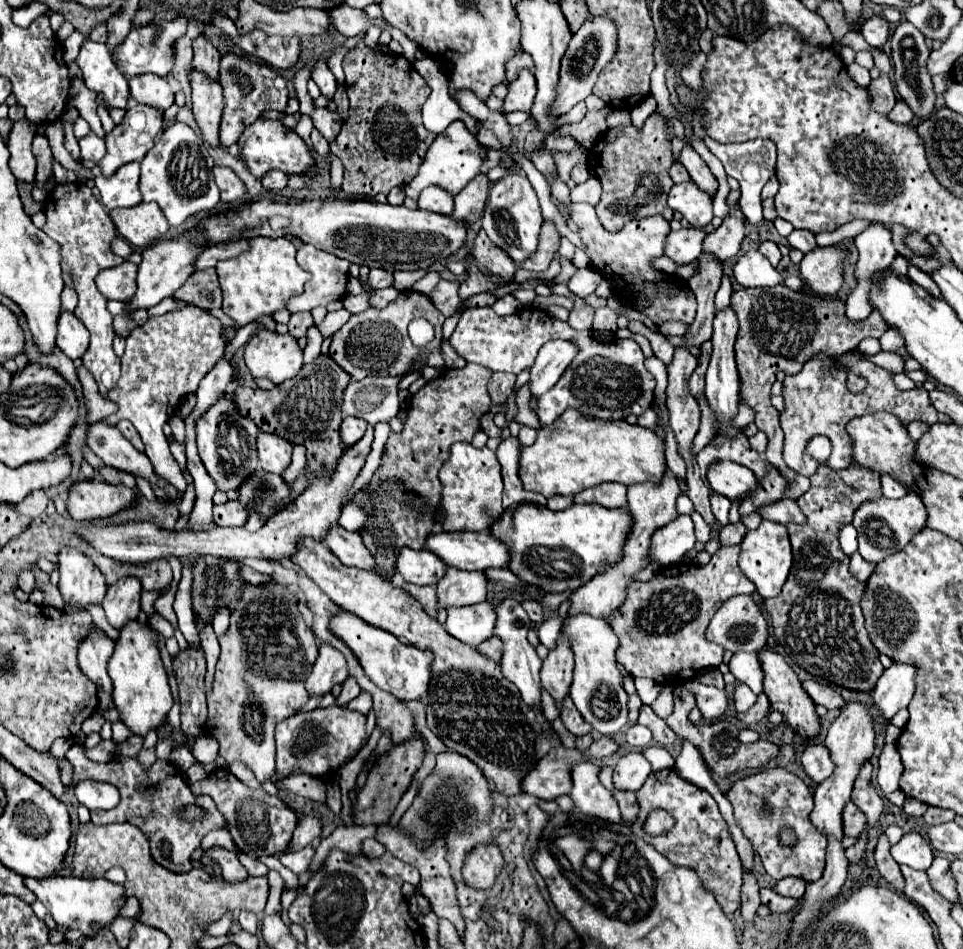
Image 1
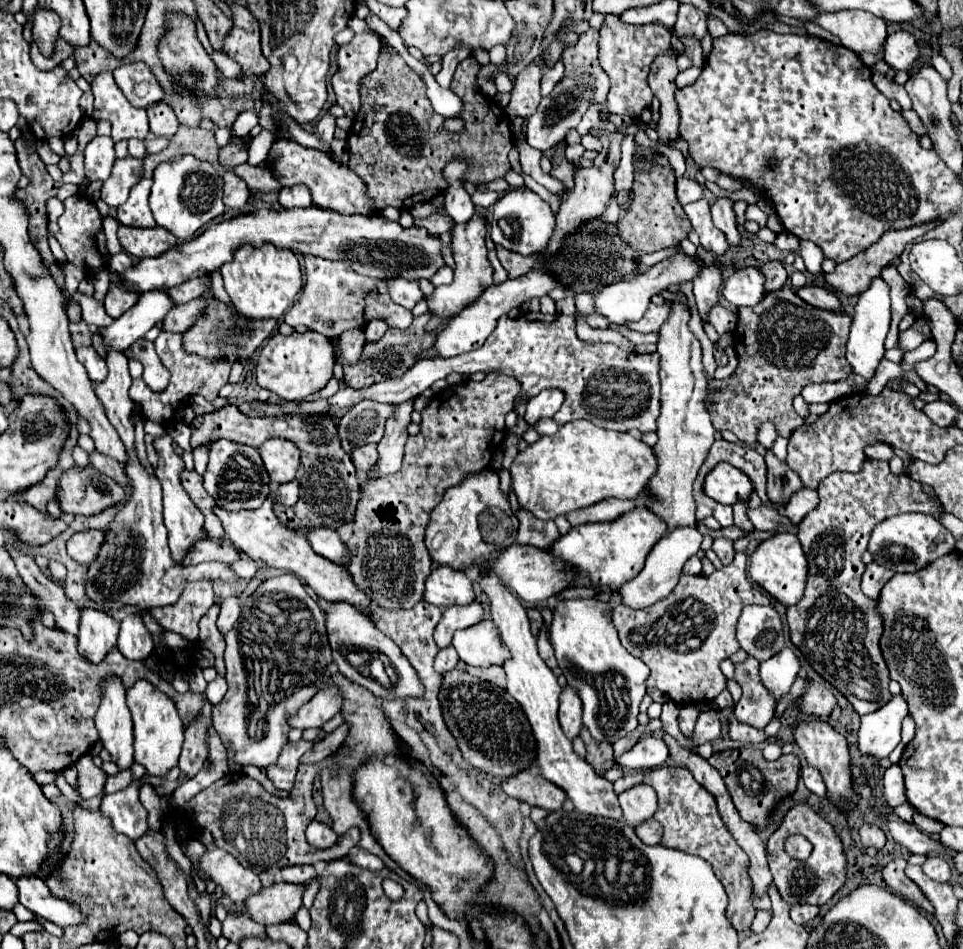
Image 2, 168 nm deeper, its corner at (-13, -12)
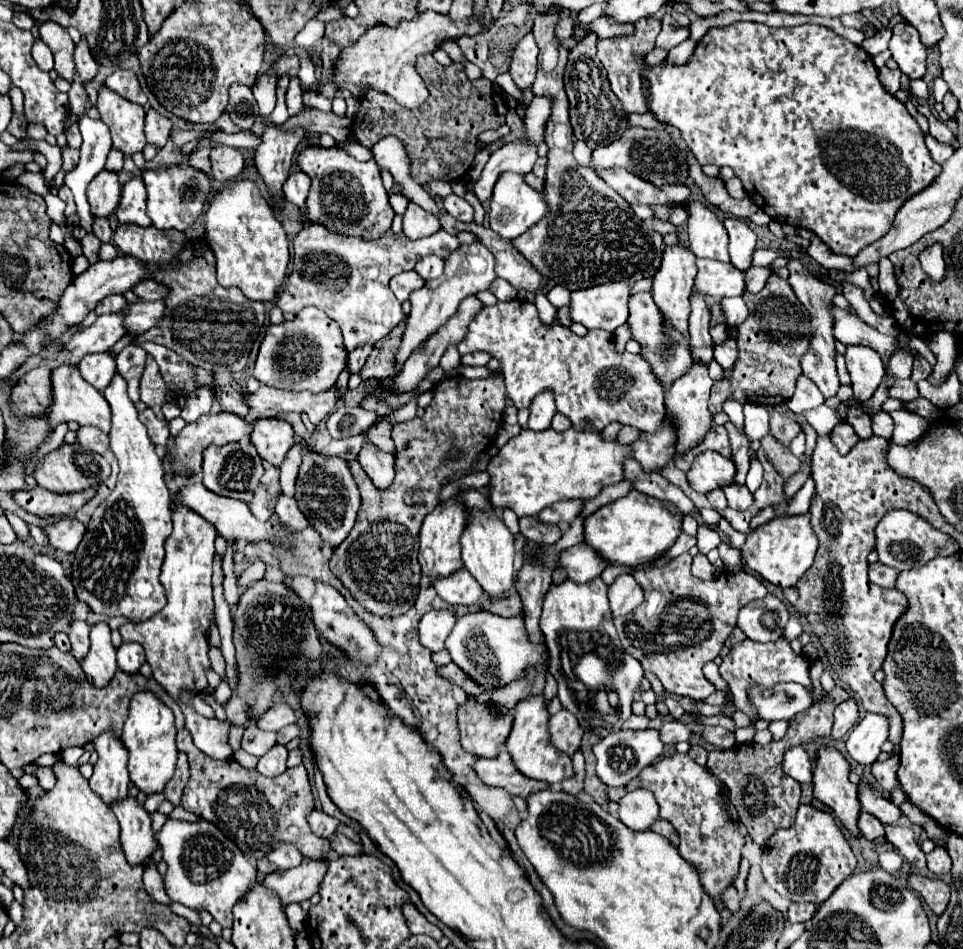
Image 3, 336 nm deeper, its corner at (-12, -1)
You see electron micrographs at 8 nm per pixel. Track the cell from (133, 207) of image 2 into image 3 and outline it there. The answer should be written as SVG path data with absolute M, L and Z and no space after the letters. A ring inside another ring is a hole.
M135 176L133 180L129 180L123 186L123 194L121 194L121 202L117 208L117 220L119 224L137 224L137 226L151 226L151 220L145 212L145 200L147 200L147 192L145 192L145 184L141 180L141 176Z

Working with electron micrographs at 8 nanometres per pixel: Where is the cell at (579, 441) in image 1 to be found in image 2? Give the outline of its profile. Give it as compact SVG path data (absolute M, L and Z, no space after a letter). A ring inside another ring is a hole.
M580 419L562 425L556 435L540 437L538 443L520 451L510 467L510 475L520 507L528 509L538 519L568 515L572 525L614 521L636 509L636 501L622 499L638 499L646 489L650 475L654 475L654 451L628 433L606 431Z

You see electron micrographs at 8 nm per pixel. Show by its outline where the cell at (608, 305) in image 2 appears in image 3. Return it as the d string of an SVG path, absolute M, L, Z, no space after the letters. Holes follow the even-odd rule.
M623 280L575 290L571 292L569 318L571 322L579 322L589 330L601 328L613 332L627 322L627 302L629 286Z

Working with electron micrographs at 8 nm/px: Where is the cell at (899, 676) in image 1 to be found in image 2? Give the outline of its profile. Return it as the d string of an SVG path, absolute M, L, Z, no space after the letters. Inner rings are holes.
M902 693L894 695L878 711L864 715L862 725L858 729L860 751L878 759L890 755L900 743L904 717L908 717L908 703Z

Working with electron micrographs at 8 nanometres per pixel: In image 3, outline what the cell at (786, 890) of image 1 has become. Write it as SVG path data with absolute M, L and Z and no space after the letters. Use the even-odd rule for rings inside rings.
M793 902L787 910L787 918L791 922L801 922L801 924L809 922L813 918L813 914L815 914L815 904L795 904Z

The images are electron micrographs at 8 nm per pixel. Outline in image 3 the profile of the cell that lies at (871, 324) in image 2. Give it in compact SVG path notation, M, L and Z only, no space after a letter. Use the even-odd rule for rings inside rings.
M847 346L845 362L851 376L851 388L855 400L859 402L869 400L885 376L881 356L865 346Z

